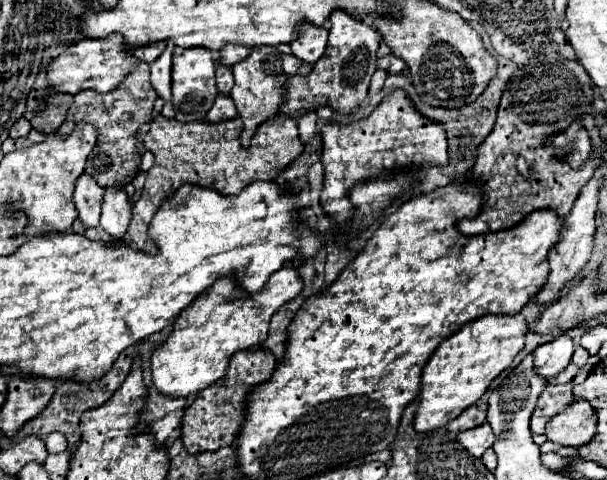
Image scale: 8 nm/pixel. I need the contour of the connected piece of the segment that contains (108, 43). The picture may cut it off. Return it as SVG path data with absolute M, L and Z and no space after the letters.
M113 36L113 38L103 38L103 40L83 38L75 44L69 44L67 52L53 58L45 68L45 76L51 88L59 94L77 94L81 90L109 92L115 86L119 86L123 76L135 64L137 64L135 56L129 52L123 52L123 36Z

